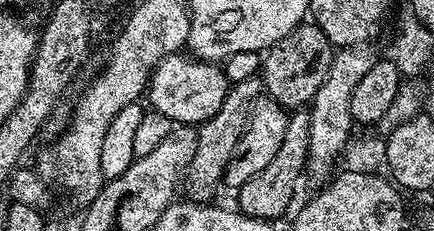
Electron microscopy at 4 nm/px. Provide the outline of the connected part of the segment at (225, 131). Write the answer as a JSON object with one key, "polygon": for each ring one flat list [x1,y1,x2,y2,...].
{"polygon":[[259,75,245,78,243,82,231,85,226,98,222,98,222,106,218,106,218,114,211,116,205,124,199,125,196,137,198,146,194,150,194,158,190,162,187,172,184,173,183,187,193,201,208,202,213,199,216,187,224,184,224,171,232,155,236,153,238,142,246,130,252,117,252,108,256,99,264,92,264,81]]}

